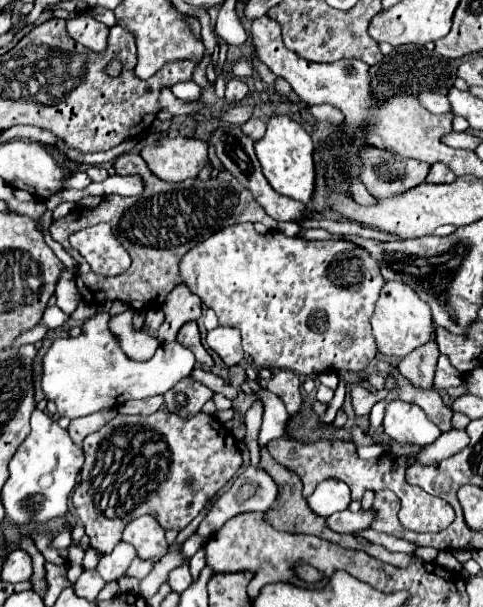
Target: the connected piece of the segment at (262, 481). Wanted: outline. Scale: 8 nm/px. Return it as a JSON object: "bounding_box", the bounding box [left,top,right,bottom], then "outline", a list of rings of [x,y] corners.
{"bounding_box":[197,466,277,538],"outline":[[[247,466],[233,482],[229,492],[219,496],[207,514],[207,518],[201,522],[197,534],[211,538],[229,518],[241,512],[265,512],[273,498],[277,496],[277,486],[273,486],[273,478],[261,470]]]}

